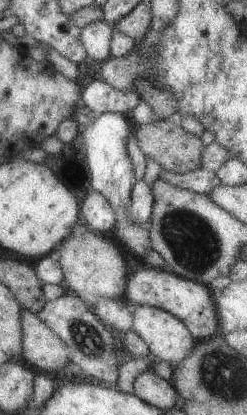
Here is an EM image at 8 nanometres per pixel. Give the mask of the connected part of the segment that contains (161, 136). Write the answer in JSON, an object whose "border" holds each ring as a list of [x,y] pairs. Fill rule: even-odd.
{"border":[[[159,119],[151,124],[140,126],[135,136],[138,138],[138,146],[143,154],[153,158],[165,171],[188,173],[202,167],[203,141],[188,133],[176,120]]]}

